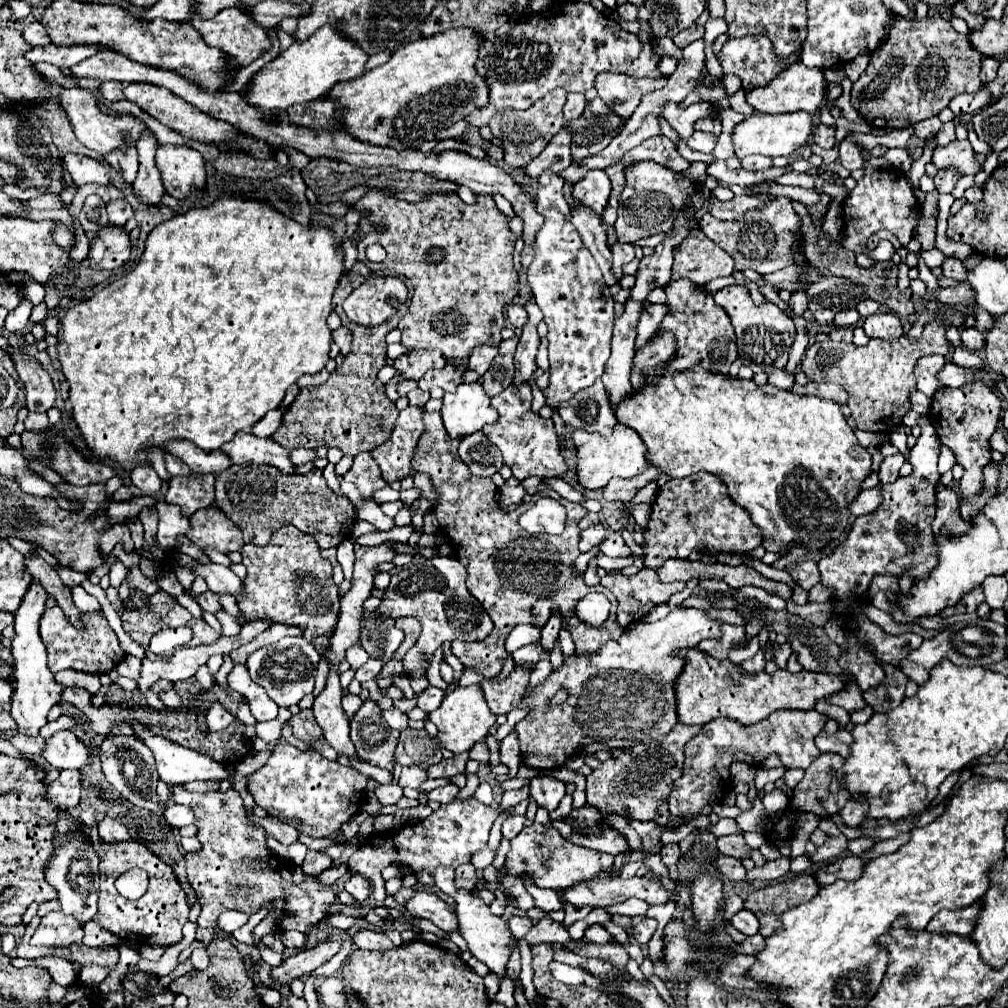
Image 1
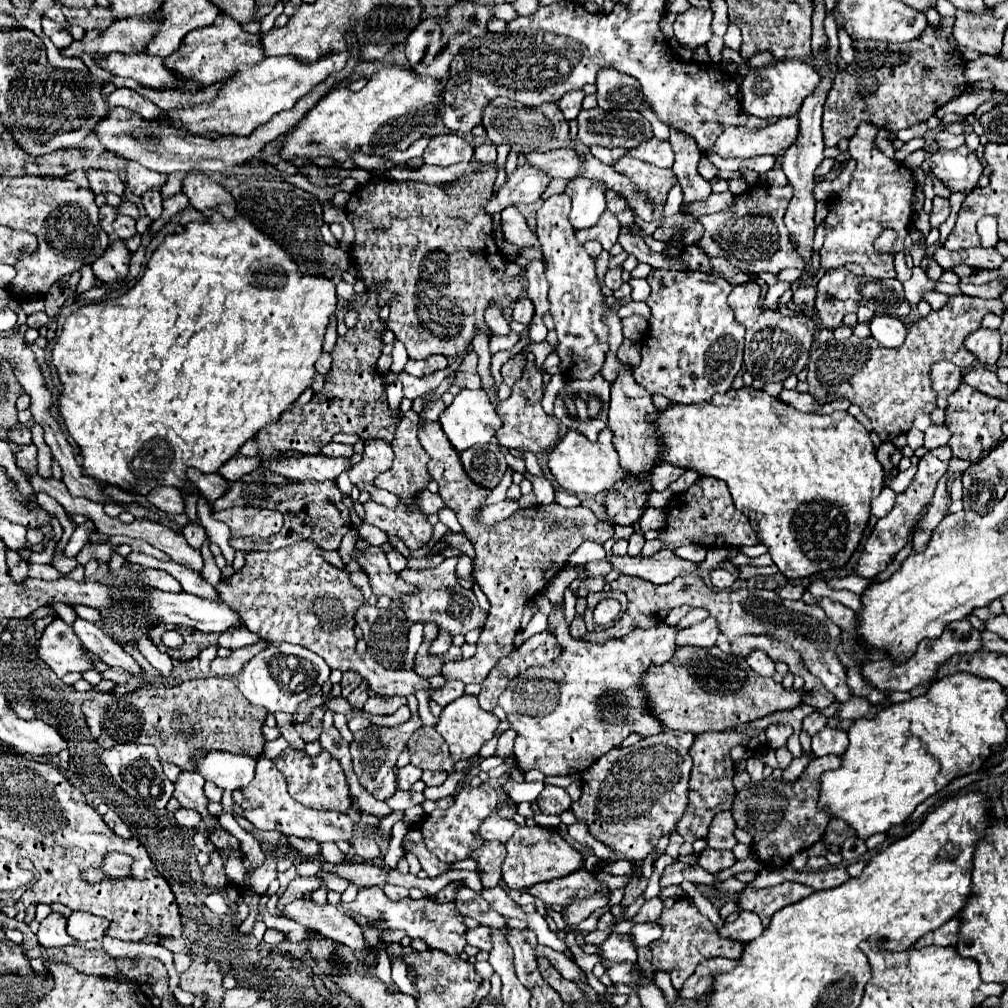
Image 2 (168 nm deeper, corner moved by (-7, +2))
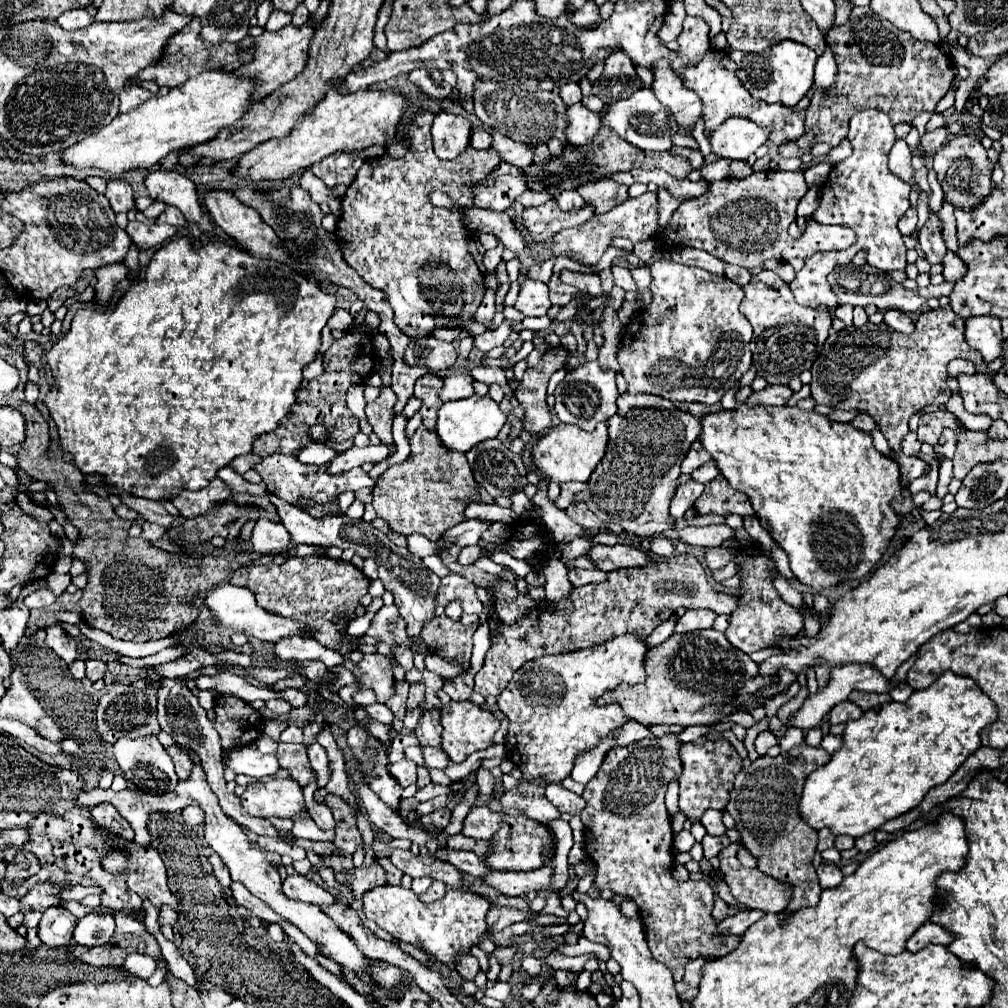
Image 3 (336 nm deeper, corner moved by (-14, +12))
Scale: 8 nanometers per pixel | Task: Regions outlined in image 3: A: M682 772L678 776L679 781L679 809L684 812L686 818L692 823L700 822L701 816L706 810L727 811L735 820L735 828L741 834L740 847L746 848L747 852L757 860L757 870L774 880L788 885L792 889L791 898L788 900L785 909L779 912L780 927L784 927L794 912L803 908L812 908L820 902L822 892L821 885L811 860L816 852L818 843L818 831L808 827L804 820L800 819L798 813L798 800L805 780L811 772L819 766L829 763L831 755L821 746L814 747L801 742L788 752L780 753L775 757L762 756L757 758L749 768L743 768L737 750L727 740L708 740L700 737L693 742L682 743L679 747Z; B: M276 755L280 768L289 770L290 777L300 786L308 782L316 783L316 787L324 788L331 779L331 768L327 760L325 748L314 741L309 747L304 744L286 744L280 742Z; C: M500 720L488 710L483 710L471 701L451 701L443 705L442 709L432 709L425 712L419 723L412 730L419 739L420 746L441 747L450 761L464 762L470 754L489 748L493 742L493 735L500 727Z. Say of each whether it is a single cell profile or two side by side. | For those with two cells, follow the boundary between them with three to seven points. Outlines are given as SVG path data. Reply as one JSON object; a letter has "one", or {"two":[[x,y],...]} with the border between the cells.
{"A":{"two":[[742,767],[732,781],[731,788],[727,794],[725,810]]},"B":{"two":[[306,747],[307,759],[309,766],[314,772],[315,781]]},"C":{"two":[[440,709],[440,727],[440,745]]}}

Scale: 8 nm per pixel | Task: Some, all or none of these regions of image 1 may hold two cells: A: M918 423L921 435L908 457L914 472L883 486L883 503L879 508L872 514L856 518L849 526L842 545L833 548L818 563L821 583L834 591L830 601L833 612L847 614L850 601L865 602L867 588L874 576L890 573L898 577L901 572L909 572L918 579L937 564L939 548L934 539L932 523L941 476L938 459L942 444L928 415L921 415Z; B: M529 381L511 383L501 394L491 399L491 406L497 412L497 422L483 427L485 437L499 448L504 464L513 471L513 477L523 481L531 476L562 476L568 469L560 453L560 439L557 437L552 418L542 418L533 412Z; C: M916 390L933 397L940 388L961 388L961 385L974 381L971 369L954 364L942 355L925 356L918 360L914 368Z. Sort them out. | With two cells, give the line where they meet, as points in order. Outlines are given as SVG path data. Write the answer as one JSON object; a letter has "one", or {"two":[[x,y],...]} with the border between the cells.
{"A":"one","B":"one","C":{"two":[[947,358],[944,366],[937,374],[937,377],[944,386]]}}

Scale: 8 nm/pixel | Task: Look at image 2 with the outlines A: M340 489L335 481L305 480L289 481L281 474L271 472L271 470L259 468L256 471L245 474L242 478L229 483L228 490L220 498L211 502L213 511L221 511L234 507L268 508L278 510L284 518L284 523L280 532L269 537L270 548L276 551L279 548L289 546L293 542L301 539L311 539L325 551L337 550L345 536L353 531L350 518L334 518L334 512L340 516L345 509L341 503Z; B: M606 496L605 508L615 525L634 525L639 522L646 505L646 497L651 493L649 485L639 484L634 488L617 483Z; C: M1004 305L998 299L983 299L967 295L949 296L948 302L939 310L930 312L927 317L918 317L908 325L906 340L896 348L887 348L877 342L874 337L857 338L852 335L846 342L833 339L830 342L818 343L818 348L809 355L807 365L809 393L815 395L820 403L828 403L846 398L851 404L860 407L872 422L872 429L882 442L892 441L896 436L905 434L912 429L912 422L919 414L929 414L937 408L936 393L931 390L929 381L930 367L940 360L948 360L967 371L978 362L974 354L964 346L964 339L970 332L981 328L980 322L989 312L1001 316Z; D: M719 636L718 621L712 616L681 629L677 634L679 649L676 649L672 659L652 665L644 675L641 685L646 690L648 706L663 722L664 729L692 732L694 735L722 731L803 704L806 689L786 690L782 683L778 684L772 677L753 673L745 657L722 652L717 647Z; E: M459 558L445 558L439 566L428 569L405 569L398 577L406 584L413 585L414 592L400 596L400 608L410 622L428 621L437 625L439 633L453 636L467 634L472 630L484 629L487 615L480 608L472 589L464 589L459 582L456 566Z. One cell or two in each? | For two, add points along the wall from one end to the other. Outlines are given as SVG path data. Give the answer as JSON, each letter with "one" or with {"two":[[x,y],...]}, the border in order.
{"A":"one","B":"one","C":"one","D":{"two":[[679,647],[683,645],[705,648],[716,647]]},"E":"one"}

